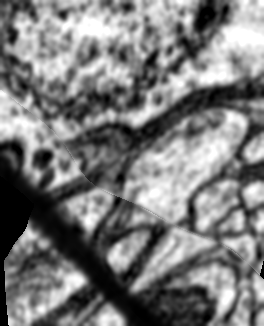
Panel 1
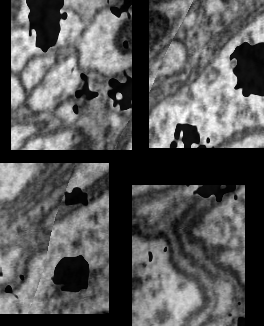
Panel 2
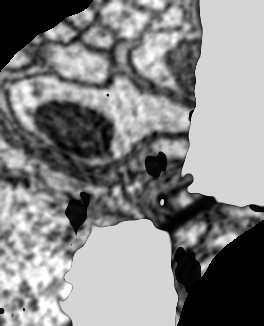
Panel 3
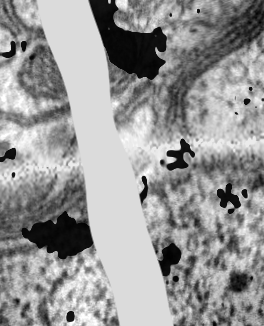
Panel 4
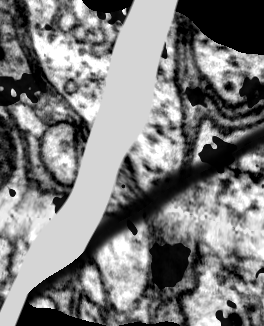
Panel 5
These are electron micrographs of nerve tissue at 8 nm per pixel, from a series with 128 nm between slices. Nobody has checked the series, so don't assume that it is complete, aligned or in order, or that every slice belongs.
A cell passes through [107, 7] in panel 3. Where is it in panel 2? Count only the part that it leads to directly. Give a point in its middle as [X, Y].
[19, 45]

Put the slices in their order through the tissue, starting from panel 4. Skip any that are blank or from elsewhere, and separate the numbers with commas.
4, 3, 1, 5, 2

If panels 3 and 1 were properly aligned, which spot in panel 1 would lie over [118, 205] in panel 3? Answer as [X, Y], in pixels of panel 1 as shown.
[104, 131]

